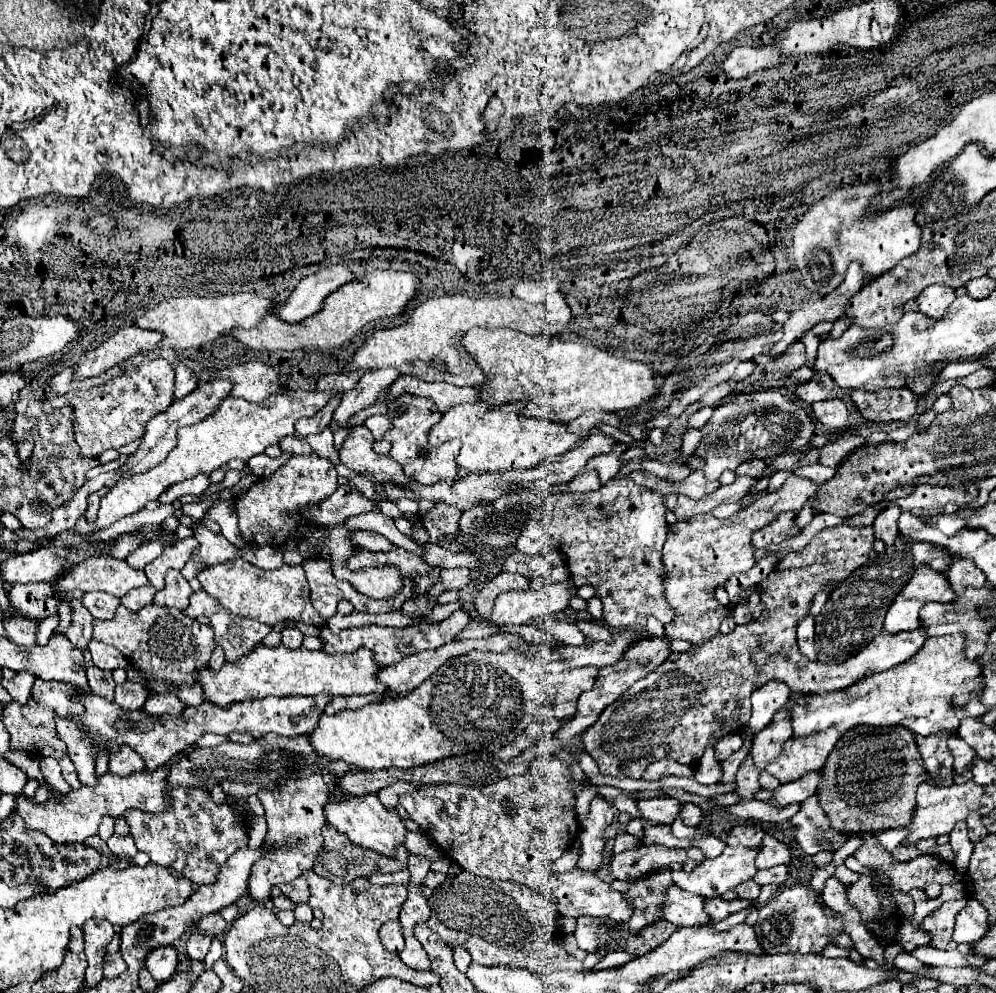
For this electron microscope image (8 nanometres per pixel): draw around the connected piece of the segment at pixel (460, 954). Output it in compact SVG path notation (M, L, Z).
M452 948L453 955L455 957L455 965L462 973L466 973L466 969L468 969L468 965L470 965L470 961L472 961L471 955L468 955L464 948Z

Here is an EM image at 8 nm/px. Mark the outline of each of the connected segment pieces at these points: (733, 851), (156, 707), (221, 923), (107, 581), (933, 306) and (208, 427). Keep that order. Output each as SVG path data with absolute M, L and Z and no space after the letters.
M726 847L720 857L706 859L692 873L686 873L682 869L672 871L672 879L684 891L702 895L706 899L720 897L722 893L734 889L738 883L754 877L756 853L758 847Z
M150 695L144 705L144 709L148 709L148 713L156 713L156 715L170 713L174 717L180 717L186 707L188 705L182 703L176 695Z
M210 913L210 915L204 915L202 921L198 921L198 929L216 937L216 935L222 935L224 933L226 921L222 919L220 913Z
M114 557L88 559L56 579L56 587L62 593L82 589L82 591L102 591L114 597L124 597L130 589L142 585L150 585L146 573Z
M930 285L918 295L916 301L918 301L918 307L924 315L934 317L934 319L942 319L948 313L948 307L954 299L956 299L954 289L950 289L946 285Z
M286 391L284 395L270 395L264 403L248 403L244 399L226 397L216 413L196 425L182 427L178 431L176 449L172 449L160 465L146 473L120 479L112 489L108 489L108 493L100 499L100 509L94 523L90 523L84 513L72 531L78 535L92 535L94 531L110 527L118 519L140 511L148 501L156 501L174 483L192 479L202 473L212 473L220 465L226 465L230 459L248 461L252 455L264 453L264 449L268 445L276 445L280 437L294 435L294 423L302 417L312 417L328 403L330 397L332 393L320 391Z

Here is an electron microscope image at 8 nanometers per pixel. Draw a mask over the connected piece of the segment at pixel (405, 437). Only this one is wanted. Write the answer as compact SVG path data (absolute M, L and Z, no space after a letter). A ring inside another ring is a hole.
M402 393L394 399L388 399L386 407L388 407L386 415L392 423L392 429L384 435L384 439L392 443L390 457L402 465L406 475L424 483L424 485L434 485L434 483L440 483L440 481L446 481L446 483L456 481L456 475L458 475L458 465L456 465L458 445L454 449L454 445L432 447L428 443L430 427L434 427L442 419L442 413L436 409L434 401L430 397L418 397L418 395L412 395L412 393Z

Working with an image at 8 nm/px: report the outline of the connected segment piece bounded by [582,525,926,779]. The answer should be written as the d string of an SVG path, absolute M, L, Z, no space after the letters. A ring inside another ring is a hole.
M832 527L824 529L814 541L808 543L806 549L798 553L784 555L770 575L756 587L760 593L760 603L764 605L764 611L758 620L736 626L732 633L723 635L718 633L712 641L702 645L696 645L688 649L686 653L672 653L658 669L648 673L644 679L636 681L618 701L608 705L598 721L582 733L584 751L598 763L598 769L602 775L608 777L630 777L640 779L644 769L650 763L656 763L664 757L670 757L682 765L694 765L700 761L704 747L708 743L716 743L716 739L728 735L728 733L740 733L748 719L750 719L750 695L754 689L766 685L766 681L776 679L784 681L792 691L802 693L828 693L836 689L844 689L854 685L856 681L864 679L868 673L886 671L906 659L910 659L926 641L922 629L914 631L900 631L896 635L890 635L882 631L878 637L874 637L870 647L870 669L814 669L810 665L810 659L804 657L798 651L796 645L796 623L808 613L810 603L814 595L828 583L840 583L844 581L854 569L864 565L868 561L868 555L874 545L874 529L872 527Z

